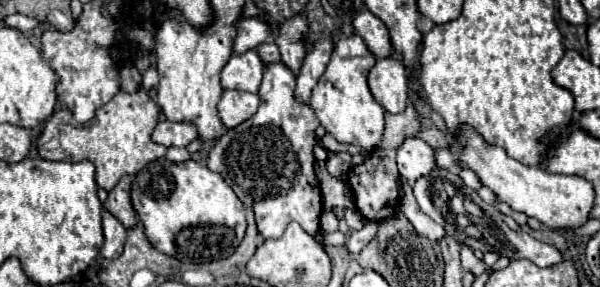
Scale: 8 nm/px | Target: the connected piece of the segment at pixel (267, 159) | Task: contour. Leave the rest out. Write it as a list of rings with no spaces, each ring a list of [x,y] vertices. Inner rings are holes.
[[[282,62],[266,64],[264,80],[258,92],[262,100],[258,112],[244,124],[228,130],[224,136],[214,140],[214,146],[208,154],[208,168],[214,172],[220,172],[226,184],[232,186],[236,196],[242,198],[242,202],[252,204],[258,232],[264,238],[282,236],[282,232],[290,222],[298,222],[308,234],[314,234],[320,228],[322,196],[314,174],[314,154],[312,154],[312,148],[316,144],[314,130],[320,126],[320,122],[314,110],[310,108],[310,104],[296,102],[294,86],[296,86],[296,76],[290,72],[290,68],[286,68],[286,64]]]

